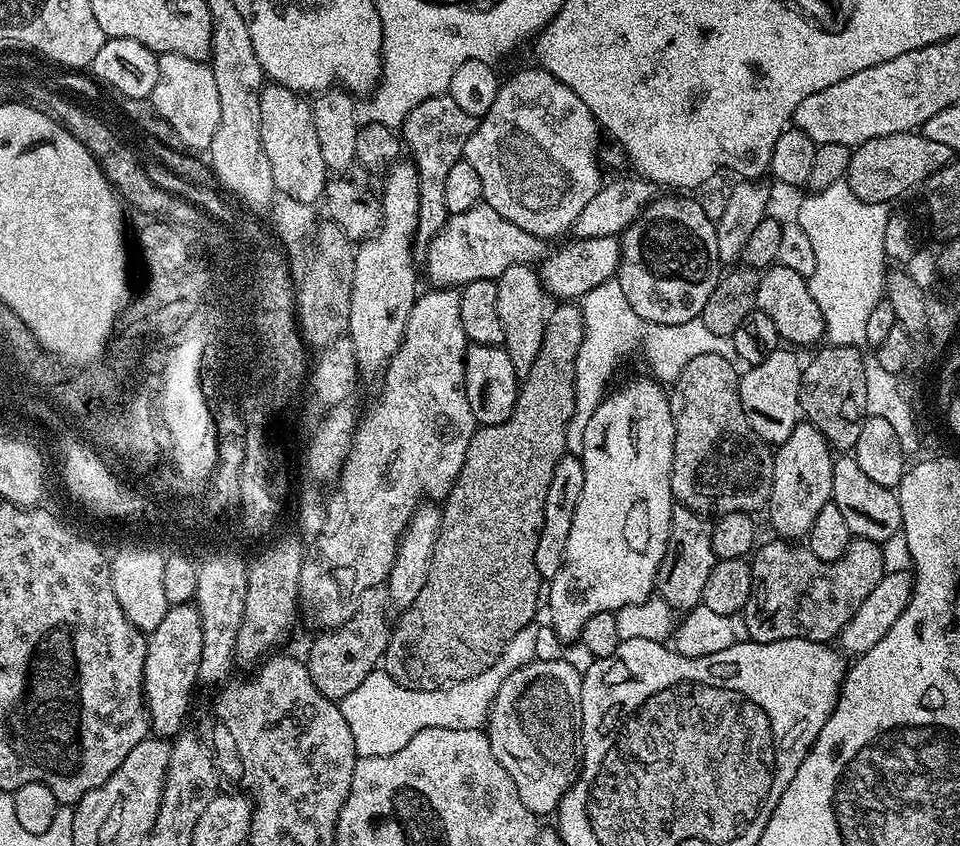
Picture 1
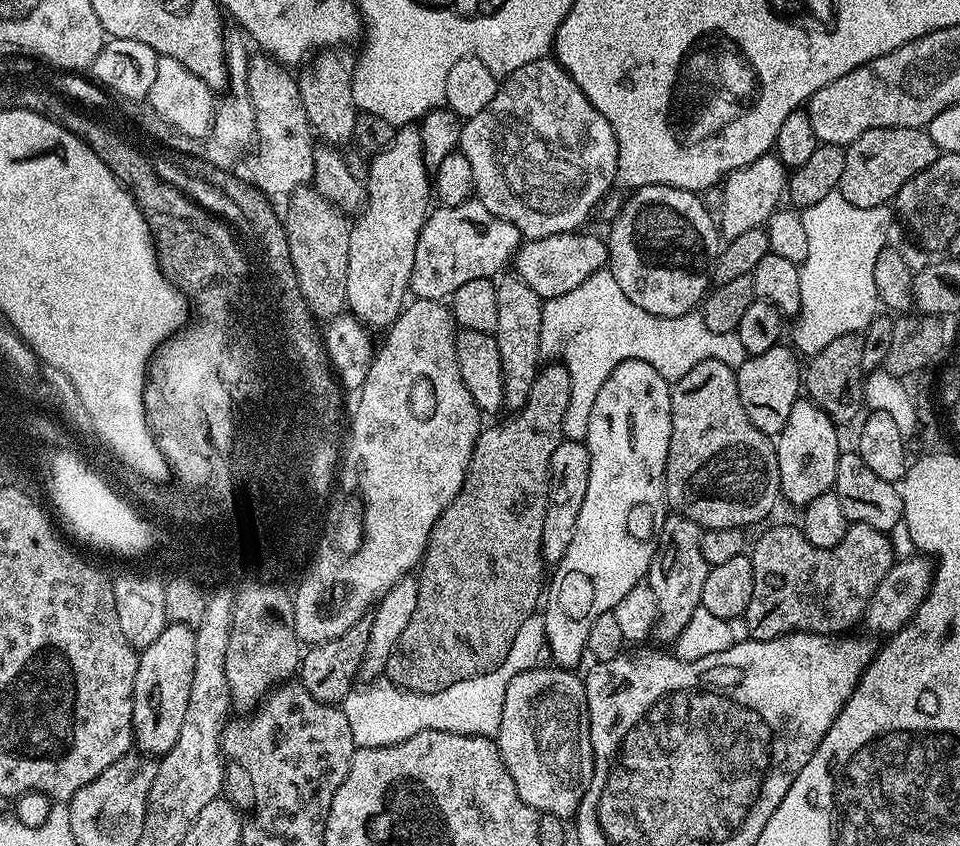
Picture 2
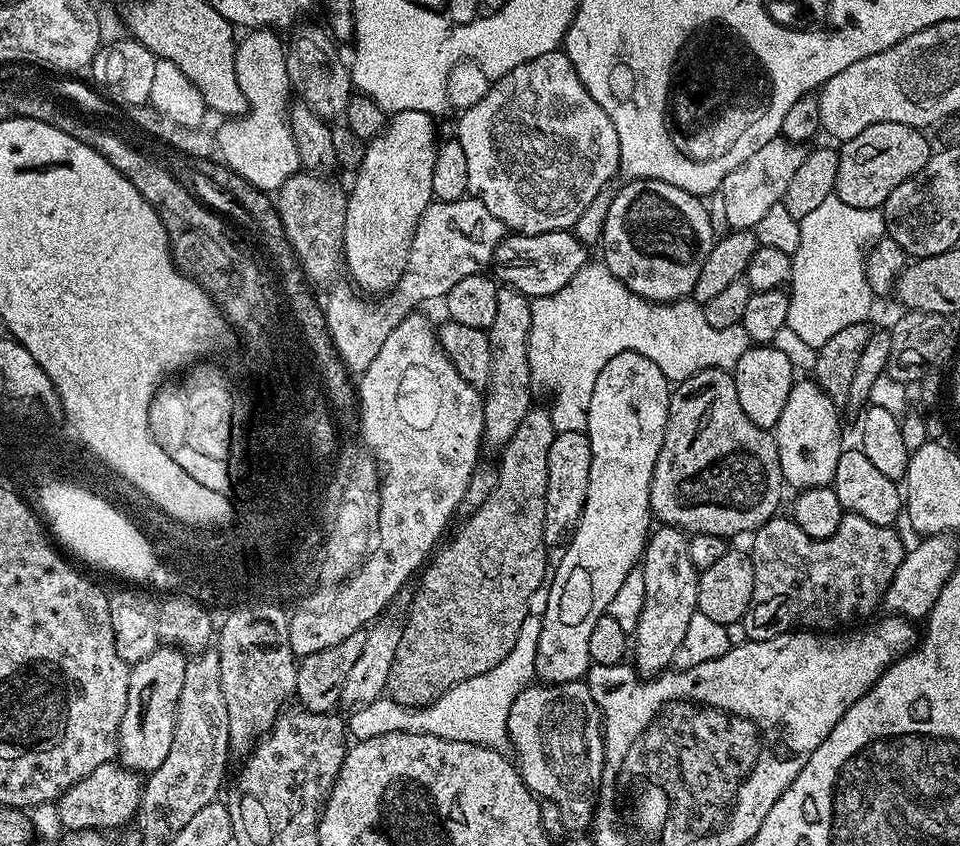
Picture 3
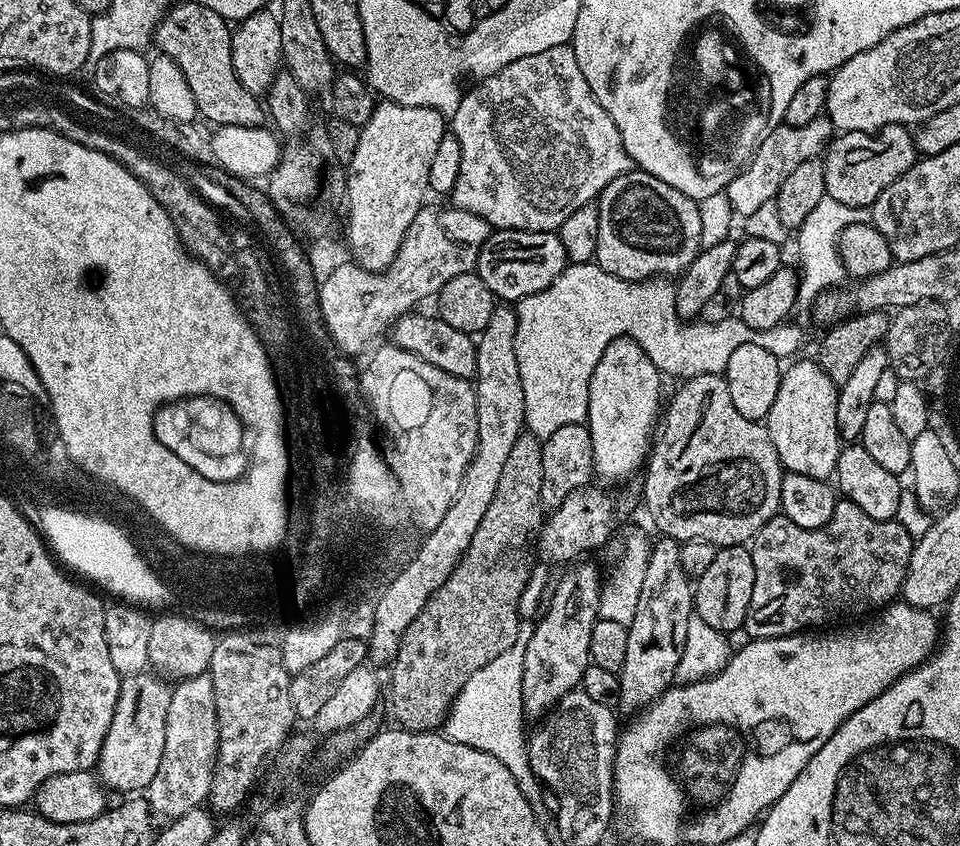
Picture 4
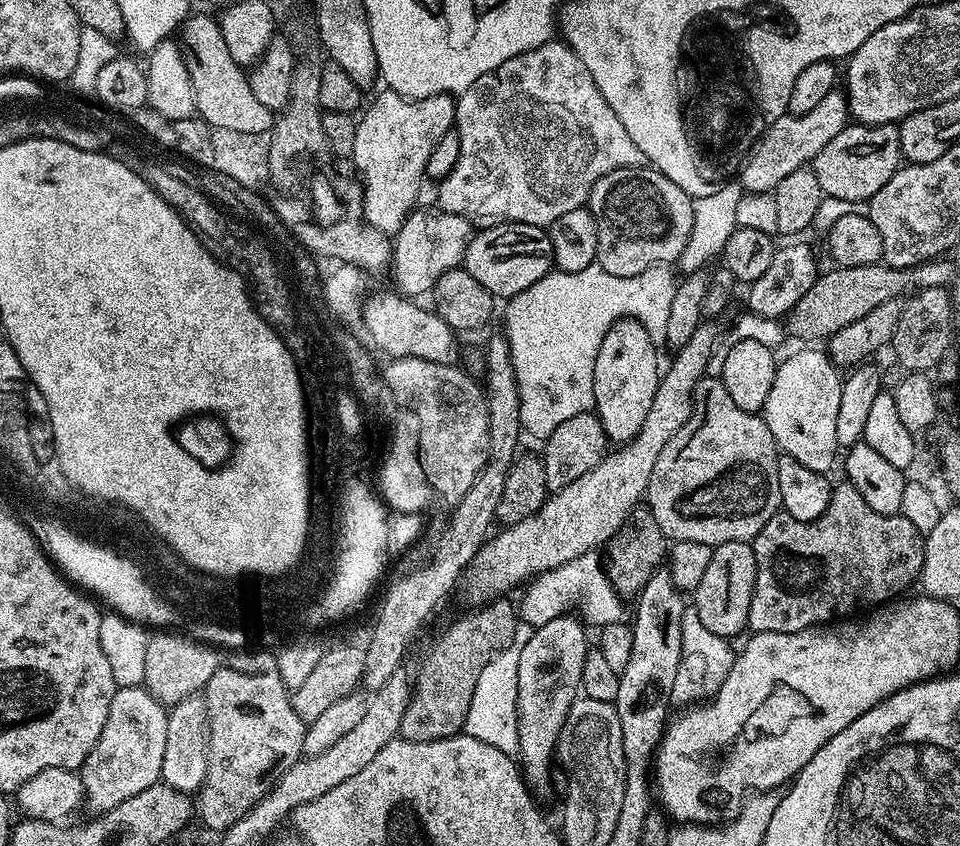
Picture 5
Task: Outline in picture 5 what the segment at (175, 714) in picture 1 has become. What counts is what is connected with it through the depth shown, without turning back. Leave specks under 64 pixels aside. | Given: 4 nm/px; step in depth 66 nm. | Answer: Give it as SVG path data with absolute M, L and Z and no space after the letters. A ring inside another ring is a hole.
M117 687L110 702L110 712L106 714L106 726L102 726L102 734L98 734L94 750L90 750L78 772L89 813L114 810L118 802L126 802L126 798L134 798L134 794L142 794L142 790L161 783L167 725L165 705L158 703L147 688Z

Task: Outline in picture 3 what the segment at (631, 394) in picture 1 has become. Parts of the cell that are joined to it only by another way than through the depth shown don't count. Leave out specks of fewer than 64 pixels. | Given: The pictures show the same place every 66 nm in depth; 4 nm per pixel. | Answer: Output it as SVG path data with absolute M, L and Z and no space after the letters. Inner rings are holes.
M637 352L614 354L614 358L610 358L610 362L606 362L606 366L602 366L602 374L598 374L598 382L594 382L594 394L590 394L590 406L588 407L587 434L592 457L590 458L590 482L588 483L586 502L580 515L580 523L577 524L576 531L572 533L566 547L563 549L563 551L565 550L564 557L561 558L560 565L557 568L555 565L554 571L551 573L550 583L546 588L548 601L545 602L544 612L542 611L540 616L542 634L538 636L538 650L540 653L536 659L536 676L539 679L544 679L541 681L545 685L565 684L575 680L584 680L587 677L589 667L592 664L592 659L588 653L590 650L590 634L594 631L598 618L602 618L611 609L614 596L618 594L618 590L622 590L622 582L626 582L629 574L641 563L644 548L647 546L649 535L654 528L654 517L650 504L650 482L654 478L654 466L658 462L658 454L662 450L664 427L668 424L669 395L670 381L662 374L662 370L658 370L658 366L654 362L650 362L650 358L646 358Z

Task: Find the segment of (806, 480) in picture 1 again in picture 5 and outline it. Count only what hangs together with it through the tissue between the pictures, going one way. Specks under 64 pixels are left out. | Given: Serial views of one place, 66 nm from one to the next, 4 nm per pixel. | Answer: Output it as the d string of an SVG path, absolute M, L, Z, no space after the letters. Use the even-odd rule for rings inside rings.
M804 346L801 352L788 356L779 361L774 374L774 386L770 386L770 394L766 394L766 402L762 409L762 415L766 426L770 426L770 434L776 439L776 447L781 453L794 462L802 462L806 470L815 472L831 473L832 463L838 453L838 402L842 398L841 369L837 368L828 356L827 351L818 349L816 346Z

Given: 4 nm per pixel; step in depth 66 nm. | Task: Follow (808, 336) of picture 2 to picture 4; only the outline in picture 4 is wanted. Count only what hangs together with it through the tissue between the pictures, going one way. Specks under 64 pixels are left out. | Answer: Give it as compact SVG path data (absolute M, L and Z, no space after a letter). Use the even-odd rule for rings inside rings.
M827 195L822 198L822 202L818 202L818 206L814 206L814 211L795 233L796 248L800 251L800 264L798 263L800 289L796 295L797 309L802 310L804 307L807 309L827 288L835 288L845 283L844 263L840 260L840 235L842 230L846 230L846 226L863 224L869 216L869 209L846 206L843 202L834 202L834 198Z

